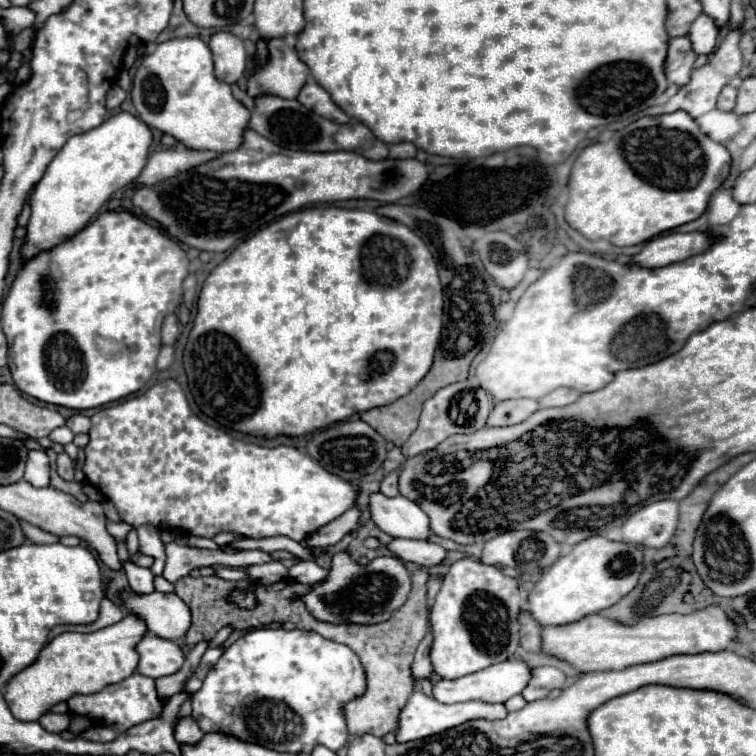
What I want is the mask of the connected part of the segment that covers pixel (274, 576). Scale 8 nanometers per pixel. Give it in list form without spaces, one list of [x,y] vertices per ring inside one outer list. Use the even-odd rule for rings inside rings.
[[[270,561],[264,565],[252,565],[246,569],[246,573],[250,575],[250,581],[272,585],[286,577],[286,567],[280,561]]]

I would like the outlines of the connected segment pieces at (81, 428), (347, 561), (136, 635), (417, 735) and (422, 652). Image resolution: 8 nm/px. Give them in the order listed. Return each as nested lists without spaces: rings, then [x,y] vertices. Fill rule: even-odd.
[[[74,415],[66,421],[66,427],[72,429],[72,433],[88,433],[90,431],[90,419],[86,415]]]
[[[336,553],[328,579],[314,583],[314,591],[304,597],[308,611],[328,623],[382,623],[390,619],[392,611],[404,605],[410,593],[410,571],[398,557],[378,557],[368,565],[354,561],[348,553]]]
[[[126,613],[122,621],[92,633],[62,633],[50,641],[38,655],[36,663],[20,671],[8,685],[4,699],[18,721],[38,721],[52,705],[70,699],[76,693],[98,693],[106,685],[130,677],[138,665],[136,645],[148,633],[146,621]]]
[[[420,689],[414,691],[408,699],[408,705],[402,709],[400,713],[400,727],[396,731],[398,743],[406,743],[406,741],[414,741],[414,739],[424,739],[430,737],[434,733],[442,733],[448,731],[452,727],[458,727],[462,723],[468,721],[476,721],[476,719],[486,719],[486,721],[496,721],[496,719],[504,719],[508,715],[508,709],[504,703],[484,703],[484,701],[466,701],[466,703],[452,703],[452,705],[444,705],[440,701],[436,701],[434,697],[424,695]]]
[[[432,629],[428,631],[428,635],[422,639],[422,643],[418,645],[416,657],[414,657],[414,665],[412,665],[412,673],[416,679],[424,679],[430,677],[432,673],[432,663],[430,663],[430,647],[432,647]]]

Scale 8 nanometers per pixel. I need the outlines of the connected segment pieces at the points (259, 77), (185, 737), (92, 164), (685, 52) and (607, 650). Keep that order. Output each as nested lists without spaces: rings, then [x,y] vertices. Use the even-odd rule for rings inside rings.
[[[272,39],[268,45],[270,59],[248,79],[248,95],[278,95],[284,99],[296,99],[308,79],[308,65],[298,59],[296,49],[286,45],[284,39]]]
[[[190,717],[180,719],[178,725],[176,725],[176,733],[174,733],[174,737],[176,737],[176,741],[178,741],[180,745],[196,745],[196,743],[202,739],[202,735],[204,735],[204,733],[202,733],[200,727],[196,725],[196,721],[190,719]]]
[[[126,111],[114,113],[100,127],[70,137],[30,195],[32,215],[22,247],[24,259],[32,259],[40,251],[76,235],[118,189],[132,183],[148,161],[152,139],[152,127]]]
[[[676,37],[670,39],[668,59],[666,59],[666,77],[670,83],[682,87],[686,81],[690,81],[690,73],[694,69],[698,53],[694,53],[688,37]]]
[[[708,605],[688,615],[664,613],[644,615],[634,625],[624,625],[618,619],[588,615],[576,623],[542,629],[542,651],[550,657],[562,659],[582,673],[604,669],[626,669],[638,663],[660,661],[672,655],[716,653],[732,649],[738,635],[738,621],[730,619],[720,605]]]

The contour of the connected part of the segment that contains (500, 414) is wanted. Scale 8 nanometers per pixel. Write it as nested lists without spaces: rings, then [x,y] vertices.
[[[514,399],[514,401],[500,401],[494,405],[488,417],[488,427],[506,427],[506,425],[518,425],[526,421],[534,411],[538,411],[540,405],[534,399]]]

